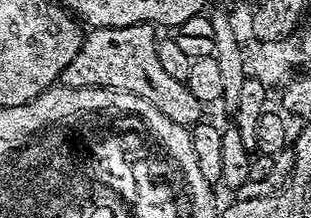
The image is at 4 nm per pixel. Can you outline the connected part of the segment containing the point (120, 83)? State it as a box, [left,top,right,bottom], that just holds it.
[59,24,203,127]

